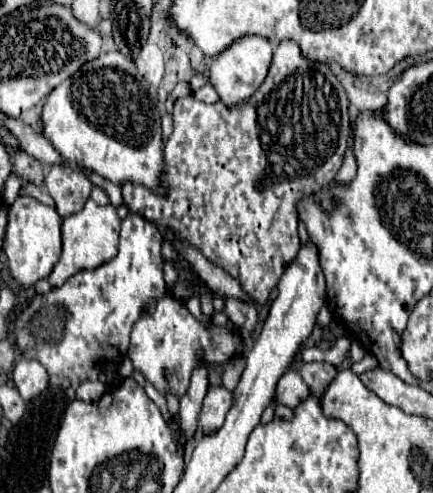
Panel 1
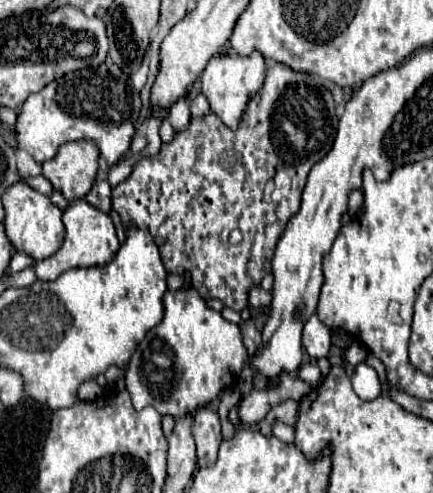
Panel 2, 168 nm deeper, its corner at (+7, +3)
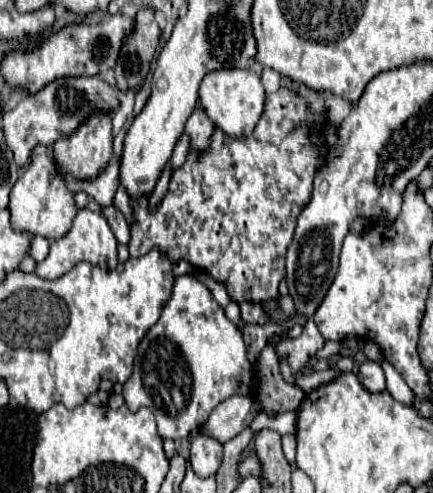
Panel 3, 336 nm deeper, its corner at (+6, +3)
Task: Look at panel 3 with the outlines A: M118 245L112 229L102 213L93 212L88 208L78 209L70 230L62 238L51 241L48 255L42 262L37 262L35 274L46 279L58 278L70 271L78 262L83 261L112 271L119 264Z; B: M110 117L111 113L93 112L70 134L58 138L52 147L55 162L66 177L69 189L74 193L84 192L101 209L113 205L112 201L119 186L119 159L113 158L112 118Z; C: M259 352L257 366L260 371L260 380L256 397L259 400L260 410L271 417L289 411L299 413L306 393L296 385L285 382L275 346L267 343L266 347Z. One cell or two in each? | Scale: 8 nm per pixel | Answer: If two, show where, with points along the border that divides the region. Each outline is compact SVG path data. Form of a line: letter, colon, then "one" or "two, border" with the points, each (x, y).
A: one
B: two, border (112, 158), (91, 178), (81, 178), (73, 175), (66, 178)
C: one

